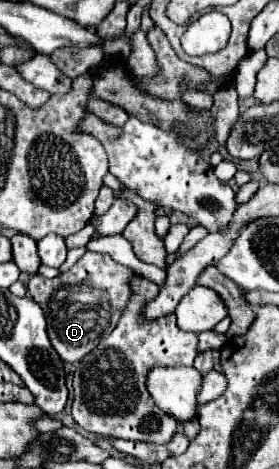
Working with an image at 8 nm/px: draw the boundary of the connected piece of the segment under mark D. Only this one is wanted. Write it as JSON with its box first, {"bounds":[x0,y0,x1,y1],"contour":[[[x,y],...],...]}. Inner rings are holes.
{"bounds":[28,252,132,362],"contour":[[[86,252],[68,272],[52,280],[30,278],[28,292],[44,310],[50,342],[64,362],[78,362],[114,330],[130,298],[128,280],[132,274],[130,268],[114,262],[108,254]]]}

